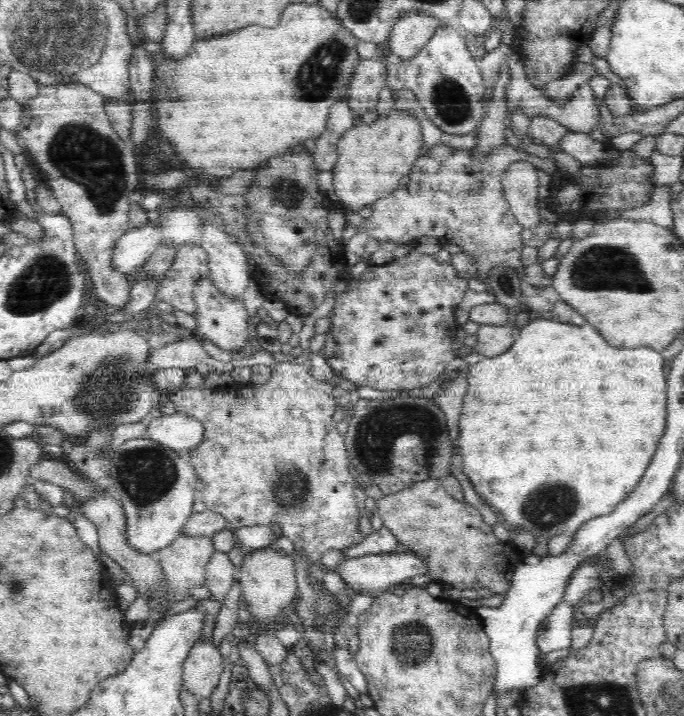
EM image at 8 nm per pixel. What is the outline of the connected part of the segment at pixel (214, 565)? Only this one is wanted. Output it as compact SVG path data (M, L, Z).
M214 551L205 566L204 586L210 589L212 600L224 601L236 580L237 571L227 553Z

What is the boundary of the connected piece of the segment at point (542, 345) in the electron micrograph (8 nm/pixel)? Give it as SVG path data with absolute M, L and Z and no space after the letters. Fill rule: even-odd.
M543 317L530 320L527 325L517 329L516 339L510 349L499 356L480 360L469 366L468 389L460 413L459 444L457 453L462 459L464 474L490 508L502 514L504 520L517 528L522 528L535 537L560 536L560 534L574 535L576 530L596 516L610 514L624 499L638 487L645 470L653 459L660 438L666 432L667 408L667 379L664 376L665 360L656 349L639 347L634 349L618 349L606 344L590 323L586 326L568 326L554 319Z

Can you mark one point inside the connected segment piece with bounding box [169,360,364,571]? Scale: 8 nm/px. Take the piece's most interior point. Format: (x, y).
(271, 454)

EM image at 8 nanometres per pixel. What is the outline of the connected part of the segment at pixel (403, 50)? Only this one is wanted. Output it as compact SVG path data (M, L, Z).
M415 11L405 18L400 18L389 34L391 54L396 54L401 61L410 60L442 25L444 24L435 17Z

